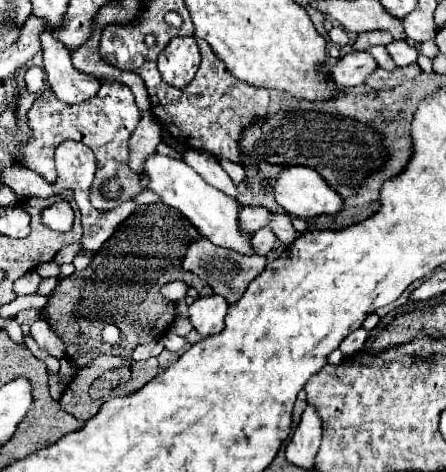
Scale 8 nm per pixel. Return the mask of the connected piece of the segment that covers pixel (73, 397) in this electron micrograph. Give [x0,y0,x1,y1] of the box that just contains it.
[58,356,122,422]

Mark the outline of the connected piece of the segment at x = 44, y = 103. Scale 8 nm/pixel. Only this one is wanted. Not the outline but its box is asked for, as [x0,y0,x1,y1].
[16,80,142,212]

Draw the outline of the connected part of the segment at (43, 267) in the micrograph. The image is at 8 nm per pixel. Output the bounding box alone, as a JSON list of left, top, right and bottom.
[36,260,62,280]

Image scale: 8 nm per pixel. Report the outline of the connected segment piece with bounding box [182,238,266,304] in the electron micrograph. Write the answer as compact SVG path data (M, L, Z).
M204 238L192 240L184 254L184 260L182 260L184 270L198 274L204 282L210 284L214 294L228 300L228 304L234 304L236 300L242 298L248 284L264 270L264 266L266 266L266 258L262 258L262 256L244 256L234 250L214 246L210 240L204 240Z

